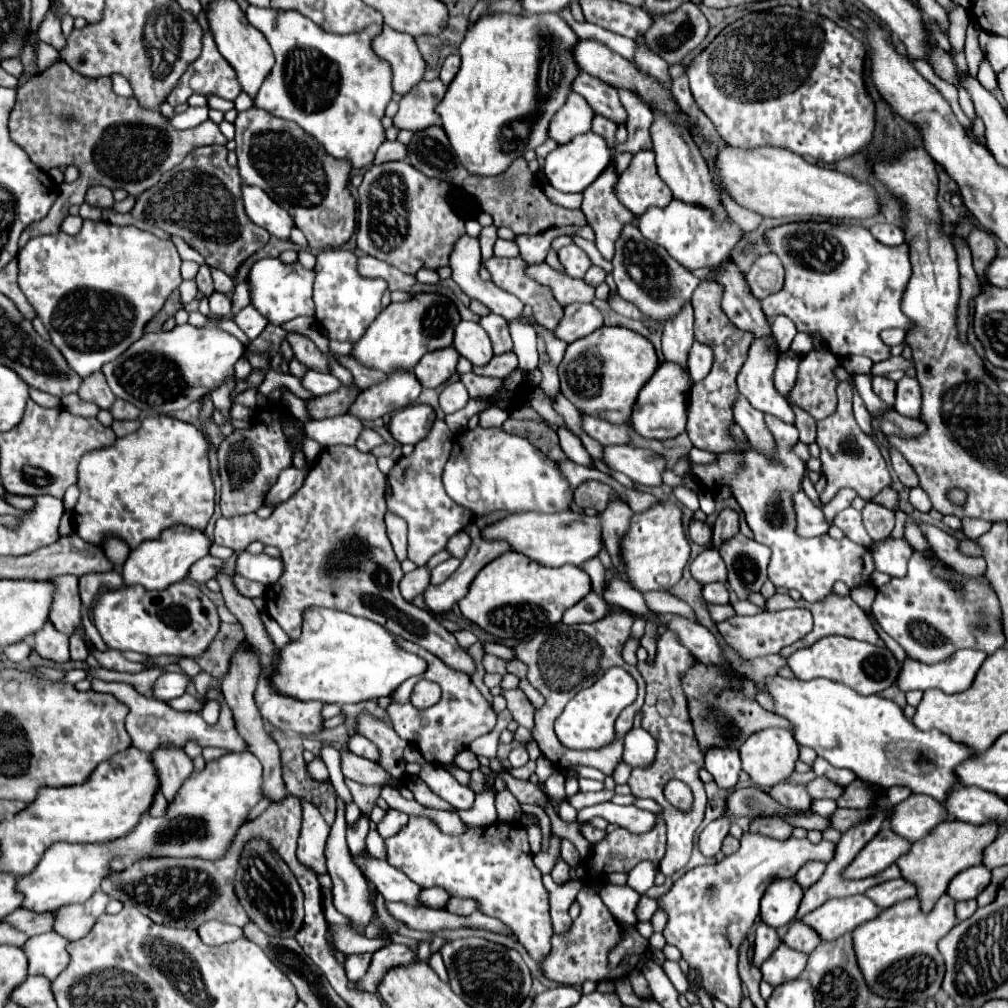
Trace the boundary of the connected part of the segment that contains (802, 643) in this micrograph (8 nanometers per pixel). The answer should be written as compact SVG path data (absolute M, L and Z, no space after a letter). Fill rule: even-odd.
M774 594L772 598L768 598L766 600L766 604L768 604L768 610L786 610L786 608L808 608L810 612L812 612L812 616L814 616L814 630L806 636L806 638L802 638L802 640L798 640L794 646L786 646L782 652L780 652L780 656L790 656L792 652L796 652L796 650L800 650L800 648L806 648L806 646L810 646L810 644L814 644L814 642L818 642L820 638L826 638L826 636L832 636L832 634L838 634L838 636L846 636L846 638L856 638L856 640L862 640L862 642L868 642L868 644L874 644L874 646L884 646L884 642L880 640L880 636L876 634L876 630L874 630L874 626L872 626L872 622L868 620L868 614L850 598L850 596L846 596L846 598L840 598L840 596L836 596L836 594L830 594L826 600L822 600L822 602L816 602L816 604L812 604L812 602L806 602L806 600L792 600L788 594Z

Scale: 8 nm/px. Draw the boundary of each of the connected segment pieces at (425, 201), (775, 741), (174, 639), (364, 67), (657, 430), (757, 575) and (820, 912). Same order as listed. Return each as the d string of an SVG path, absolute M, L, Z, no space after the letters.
M408 162L370 166L358 188L356 246L406 274L416 274L420 268L436 270L446 266L454 242L466 234L464 220L446 202L450 188L448 182L436 182L436 178L418 174Z
M766 728L752 734L742 744L740 760L742 760L742 770L748 772L748 776L756 784L770 788L794 772L794 764L798 760L798 742L794 742L794 736L786 728Z
M176 582L174 586L168 586L162 592L156 590L144 590L142 586L122 586L120 590L108 590L98 596L94 608L92 608L92 618L94 624L102 636L102 640L108 644L108 648L126 652L134 650L146 656L162 656L162 654L178 654L186 658L196 658L200 656L212 642L212 638L218 632L220 618L218 618L218 608L216 604L200 592L198 586L192 582Z
M248 6L248 22L258 28L276 56L274 70L262 84L254 106L272 116L292 120L314 136L330 156L348 160L360 170L372 164L378 146L386 140L380 118L392 98L390 66L378 62L370 50L370 38L382 30L370 24L362 32L338 36L314 26L294 10L272 10Z
M664 360L656 374L646 382L646 386L640 390L638 400L634 404L634 412L630 418L630 424L634 430L644 438L656 438L656 440L668 440L686 430L686 416L688 416L688 392L692 388L692 378L686 374L686 370L680 364Z
M736 534L730 542L724 542L720 556L728 568L728 588L738 600L760 592L766 582L766 568L770 562L770 548L754 542L742 534Z
M864 894L846 896L846 898L834 898L826 902L826 906L820 906L806 914L806 924L814 926L818 930L822 940L834 940L840 938L846 932L852 932L860 924L874 920L880 914L880 908Z

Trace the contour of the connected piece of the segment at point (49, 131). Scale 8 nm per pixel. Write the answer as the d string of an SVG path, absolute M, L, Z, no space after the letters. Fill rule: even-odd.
M58 60L54 62L44 74L38 74L34 78L30 78L28 82L18 86L18 96L16 96L16 106L10 114L10 138L14 144L18 144L28 158L44 172L48 172L50 168L64 168L64 166L78 166L80 168L80 178L74 184L64 184L60 186L60 194L58 200L54 202L52 210L46 214L44 220L30 224L22 236L18 246L24 248L24 244L34 238L34 236L42 236L42 234L58 234L60 232L60 224L62 220L68 216L68 208L70 206L80 206L84 202L84 194L90 186L106 186L110 190L126 190L130 196L140 196L144 190L152 188L160 176L168 170L172 170L174 166L178 166L192 150L200 148L200 146L210 146L210 144L226 144L224 134L218 130L218 126L208 120L204 124L200 124L198 128L192 130L176 130L170 120L166 116L162 116L156 110L146 110L140 108L140 104L136 102L136 98L122 98L112 90L110 84L110 76L102 76L102 78L86 78L74 70L70 70L70 66L66 66L66 62ZM62 116L72 116L72 124L66 124L62 120Z

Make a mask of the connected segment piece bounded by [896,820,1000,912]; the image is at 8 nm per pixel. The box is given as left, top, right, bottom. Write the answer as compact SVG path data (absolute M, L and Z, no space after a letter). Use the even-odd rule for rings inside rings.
M944 820L942 824L938 824L930 834L926 834L926 838L922 838L922 842L914 842L908 854L902 854L896 864L900 866L902 878L906 878L908 882L916 884L918 888L918 900L922 902L922 910L930 912L936 904L936 900L946 892L950 880L970 868L970 866L978 866L982 864L982 852L988 844L994 842L994 838L998 836L998 822L986 822L980 826L962 822L956 824L958 820Z

